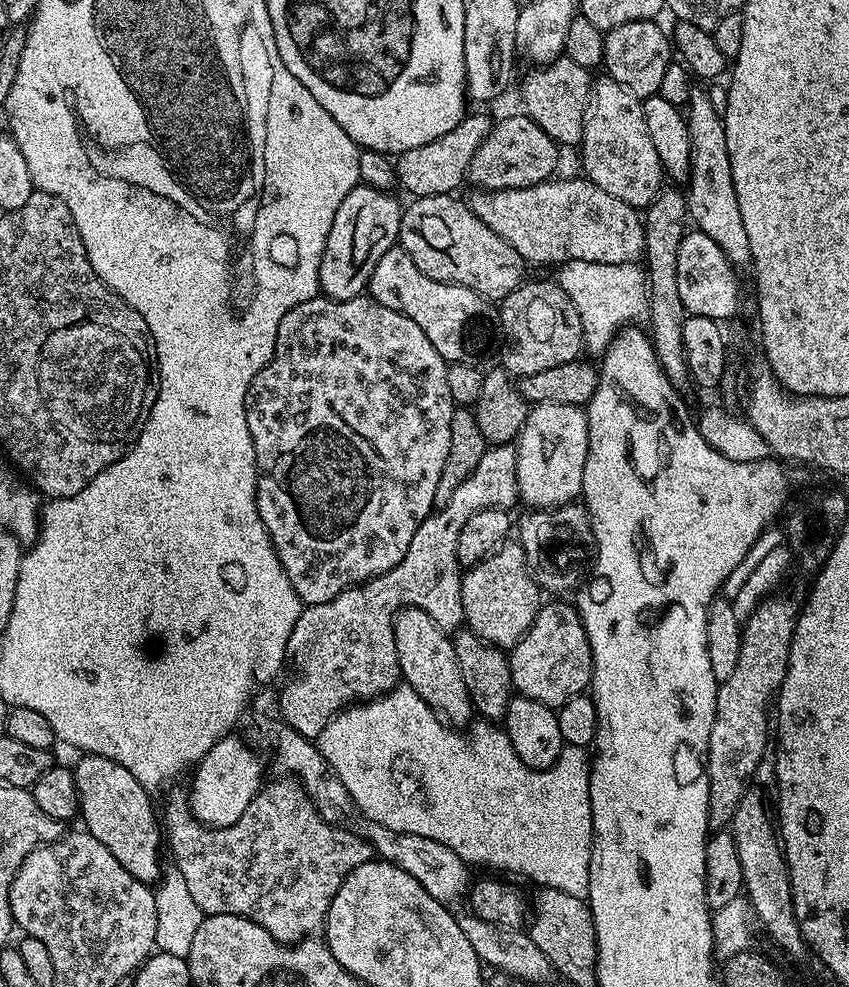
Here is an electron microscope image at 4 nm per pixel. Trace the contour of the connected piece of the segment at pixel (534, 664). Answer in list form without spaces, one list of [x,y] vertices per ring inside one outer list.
[[[541,603],[530,630],[511,649],[508,665],[513,689],[550,709],[557,710],[568,699],[581,695],[592,683],[592,651],[580,613],[571,603]]]

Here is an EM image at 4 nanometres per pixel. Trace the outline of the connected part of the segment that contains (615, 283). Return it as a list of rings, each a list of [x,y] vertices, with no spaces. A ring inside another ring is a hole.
[[[568,260],[559,265],[558,283],[561,290],[574,302],[578,318],[582,322],[584,335],[583,351],[589,357],[603,357],[618,326],[632,322],[636,315],[646,308],[646,272],[639,263],[630,264],[591,264],[585,260]],[[623,320],[628,320],[624,321]],[[620,324],[620,325],[616,325]]]

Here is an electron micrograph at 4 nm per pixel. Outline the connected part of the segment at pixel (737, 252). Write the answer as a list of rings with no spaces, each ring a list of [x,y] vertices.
[[[692,90],[688,94],[686,119],[692,151],[691,176],[686,181],[687,215],[691,223],[696,223],[693,225],[702,234],[706,234],[706,238],[714,238],[714,242],[718,242],[718,250],[726,254],[726,258],[732,265],[740,270],[747,269],[752,262],[750,238],[746,238],[746,226],[738,210],[738,194],[734,194],[734,178],[730,174],[730,150],[726,150],[726,130],[721,109],[706,93]]]

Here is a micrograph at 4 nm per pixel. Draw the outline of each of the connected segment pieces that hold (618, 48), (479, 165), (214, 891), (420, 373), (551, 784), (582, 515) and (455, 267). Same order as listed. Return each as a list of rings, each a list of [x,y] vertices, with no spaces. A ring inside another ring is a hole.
[[[639,20],[626,22],[626,26],[614,26],[604,33],[603,71],[641,98],[659,93],[662,74],[666,74],[666,66],[674,60],[674,45],[669,33],[665,29],[663,32],[658,25],[656,20]]]
[[[527,114],[519,115],[497,119],[493,123],[488,137],[478,146],[474,158],[470,158],[466,175],[469,185],[476,184],[472,186],[485,192],[497,192],[540,184],[555,173],[552,171],[556,168],[561,149]]]
[[[292,778],[280,779],[284,780],[276,780],[273,784],[265,783],[250,802],[250,806],[246,806],[246,814],[242,814],[242,818],[238,818],[238,822],[225,828],[210,828],[207,824],[201,824],[192,815],[192,809],[187,799],[170,801],[165,806],[164,812],[162,808],[162,826],[166,831],[167,847],[168,844],[172,847],[172,856],[176,859],[173,860],[174,867],[180,871],[182,878],[186,878],[186,887],[190,890],[190,895],[194,897],[194,902],[198,902],[198,906],[204,911],[205,916],[217,916],[218,914],[241,916],[258,926],[262,926],[262,930],[269,932],[275,940],[280,940],[284,944],[298,944],[301,940],[323,933],[324,921],[327,920],[328,911],[334,902],[334,894],[338,894],[342,882],[358,866],[362,866],[362,862],[373,859],[374,851],[372,845],[360,832],[347,832],[344,828],[338,828],[342,826],[337,826],[333,821],[321,817],[302,783]]]
[[[317,294],[313,300],[291,308],[282,322],[278,322],[276,352],[272,360],[254,374],[246,394],[244,413],[254,442],[256,467],[261,473],[268,472],[268,488],[260,486],[256,490],[256,509],[272,540],[278,562],[286,578],[290,578],[290,586],[294,586],[301,605],[330,602],[353,584],[365,584],[367,580],[398,566],[406,554],[406,546],[410,546],[414,538],[414,530],[418,530],[418,526],[422,526],[424,519],[433,512],[438,478],[442,478],[442,466],[446,466],[446,454],[450,454],[450,418],[454,405],[450,386],[446,386],[447,369],[448,364],[442,354],[434,350],[418,322],[410,322],[406,314],[398,314],[398,310],[390,310],[367,295],[349,300],[329,300],[327,296]]]
[[[397,686],[385,696],[379,696],[376,700],[369,700],[344,709],[322,730],[322,734],[314,742],[324,756],[326,763],[332,769],[333,775],[341,780],[342,785],[349,792],[351,803],[373,824],[381,824],[385,828],[400,834],[417,835],[423,838],[432,837],[435,842],[448,846],[454,850],[466,862],[481,860],[488,868],[501,868],[504,872],[513,872],[516,876],[525,876],[533,880],[533,885],[541,888],[553,888],[562,890],[562,894],[574,894],[581,898],[588,895],[588,883],[590,882],[590,854],[592,853],[592,811],[590,810],[590,756],[583,747],[568,744],[562,750],[558,762],[552,768],[531,768],[518,758],[514,746],[510,742],[508,733],[503,727],[489,722],[483,718],[477,719],[471,725],[472,744],[463,736],[463,731],[444,723],[440,717],[434,714],[434,710],[414,689],[407,686]]]
[[[583,503],[563,504],[560,508],[541,508],[525,511],[520,520],[518,542],[524,548],[536,583],[545,593],[568,592],[581,583],[580,576],[580,536],[587,537],[590,532],[588,511]]]
[[[452,194],[415,197],[400,217],[399,247],[414,258],[414,266],[422,274],[447,284],[466,286],[488,302],[505,300],[525,279],[526,262],[506,238],[490,230],[463,199],[456,198]]]

